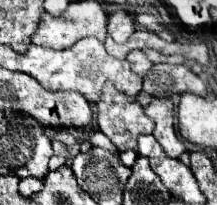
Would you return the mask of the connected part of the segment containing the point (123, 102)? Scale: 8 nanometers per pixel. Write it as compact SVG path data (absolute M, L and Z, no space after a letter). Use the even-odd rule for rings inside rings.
M106 81L102 97L96 103L96 121L100 131L118 147L118 151L136 151L138 135L148 135L154 129L154 121L146 117L144 107L138 101L130 101L122 91L114 89Z

